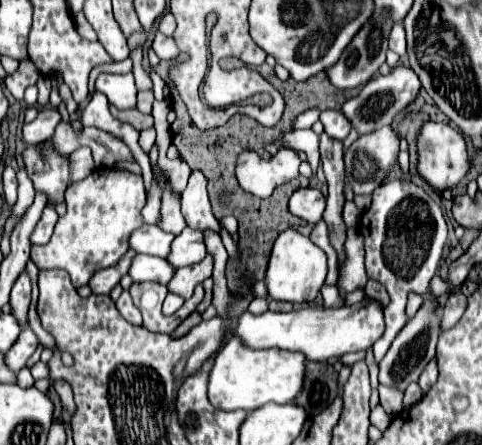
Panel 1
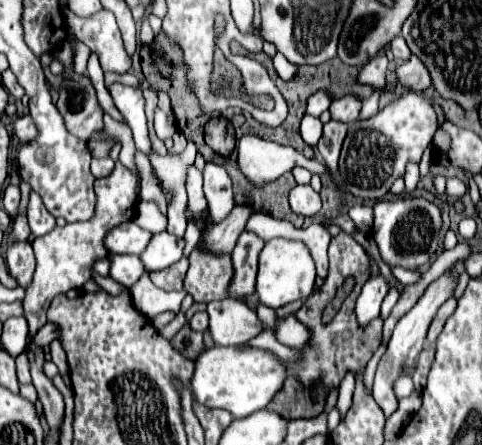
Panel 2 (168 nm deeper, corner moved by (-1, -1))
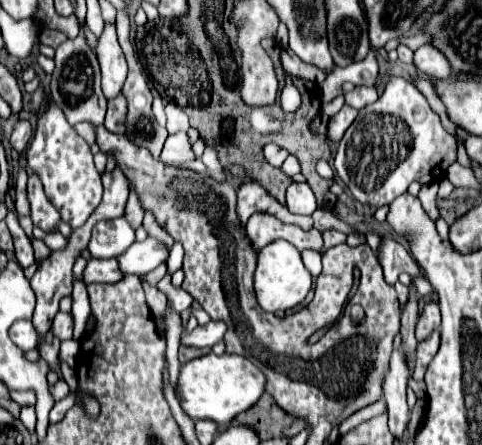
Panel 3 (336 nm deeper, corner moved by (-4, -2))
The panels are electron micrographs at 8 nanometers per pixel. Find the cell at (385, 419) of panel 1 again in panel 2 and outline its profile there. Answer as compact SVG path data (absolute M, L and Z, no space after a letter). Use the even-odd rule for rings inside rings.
M456 260L440 278L436 278L436 280L424 290L424 294L418 298L418 302L414 304L414 308L398 320L398 324L396 324L396 328L394 328L394 334L392 334L392 340L390 340L390 344L388 344L382 360L378 362L378 370L376 370L376 378L374 378L372 387L373 398L386 417L392 415L398 407L398 399L393 392L393 384L396 378L400 376L400 368L402 368L402 366L414 366L414 364L416 364L418 354L422 352L422 346L424 346L428 328L430 328L430 324L432 324L432 318L436 316L440 304L444 304L444 300L448 300L448 298L454 296L454 288L458 286L458 278L460 278L460 274L464 274L464 272L466 272L464 260Z

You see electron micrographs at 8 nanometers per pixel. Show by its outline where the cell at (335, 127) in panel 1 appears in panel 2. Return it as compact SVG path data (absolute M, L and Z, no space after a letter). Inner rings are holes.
M344 96L344 98L338 98L336 102L330 104L330 116L332 116L332 120L340 120L344 124L352 124L358 118L360 106L362 106L362 102L358 98Z

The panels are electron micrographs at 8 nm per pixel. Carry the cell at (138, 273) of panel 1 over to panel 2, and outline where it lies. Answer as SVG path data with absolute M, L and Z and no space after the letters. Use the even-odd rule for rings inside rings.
M112 256L110 258L110 278L132 288L142 274L146 274L144 264L140 264L138 256Z

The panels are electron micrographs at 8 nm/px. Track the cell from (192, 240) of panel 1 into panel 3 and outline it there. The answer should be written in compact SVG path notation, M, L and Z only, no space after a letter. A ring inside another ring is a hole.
M145 239L143 243L135 243L127 249L127 253L121 253L117 257L121 273L129 275L147 275L153 271L157 265L167 261L167 249L155 241L155 239Z

